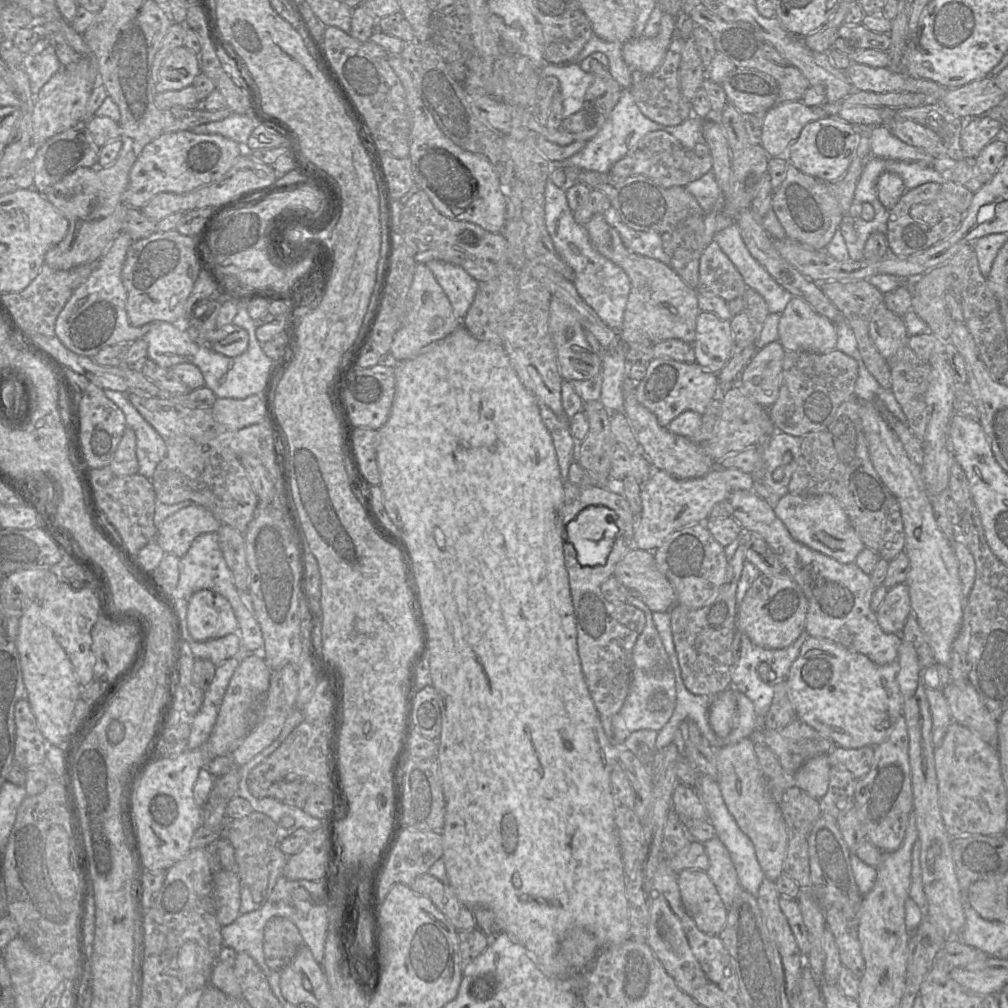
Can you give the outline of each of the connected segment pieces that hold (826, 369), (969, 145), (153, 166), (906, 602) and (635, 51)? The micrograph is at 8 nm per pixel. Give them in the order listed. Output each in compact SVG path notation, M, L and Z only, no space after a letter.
M786 351L778 399L767 408L771 422L778 432L792 436L803 437L826 429L834 420L839 406L853 397L858 375L857 361L841 351Z
M977 117L961 132L961 147L965 158L975 158L981 150L1001 134L1001 124L988 117Z
M190 130L162 133L144 147L132 166L122 195L123 205L141 209L159 193L181 194L195 190L218 180L240 155L251 156L252 152L245 145L218 134L195 134Z
M903 583L888 589L875 615L885 632L901 634L908 617L912 615L908 586Z
M663 14L660 18L660 32L655 37L640 36L627 41L623 45L623 59L631 70L651 75L661 66L670 44L676 37L675 17Z

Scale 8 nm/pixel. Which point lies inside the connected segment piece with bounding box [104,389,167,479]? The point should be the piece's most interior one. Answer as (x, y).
(151, 448)

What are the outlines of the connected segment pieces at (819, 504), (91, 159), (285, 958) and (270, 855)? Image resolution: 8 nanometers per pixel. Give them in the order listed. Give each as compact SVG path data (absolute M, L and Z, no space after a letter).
M788 493L778 499L773 510L794 540L840 563L854 563L865 548L845 510L830 495L801 496Z
M89 119L78 121L69 129L48 138L40 145L32 162L34 164L33 188L39 193L59 182L80 167L97 167L100 147L93 141L88 128Z
M273 917L264 928L263 953L267 966L273 971L284 969L303 946L297 926L286 918Z
M253 811L242 819L228 821L226 832L221 830L221 838L226 838L234 847L238 875L243 886L251 891L256 903L264 903L277 879L283 875L288 859L278 848L277 824L269 816Z

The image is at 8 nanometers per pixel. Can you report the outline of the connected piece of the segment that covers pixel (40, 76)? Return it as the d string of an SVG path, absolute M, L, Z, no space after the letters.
M50 45L39 54L25 54L22 61L22 69L28 76L30 90L35 96L62 67L54 48Z

